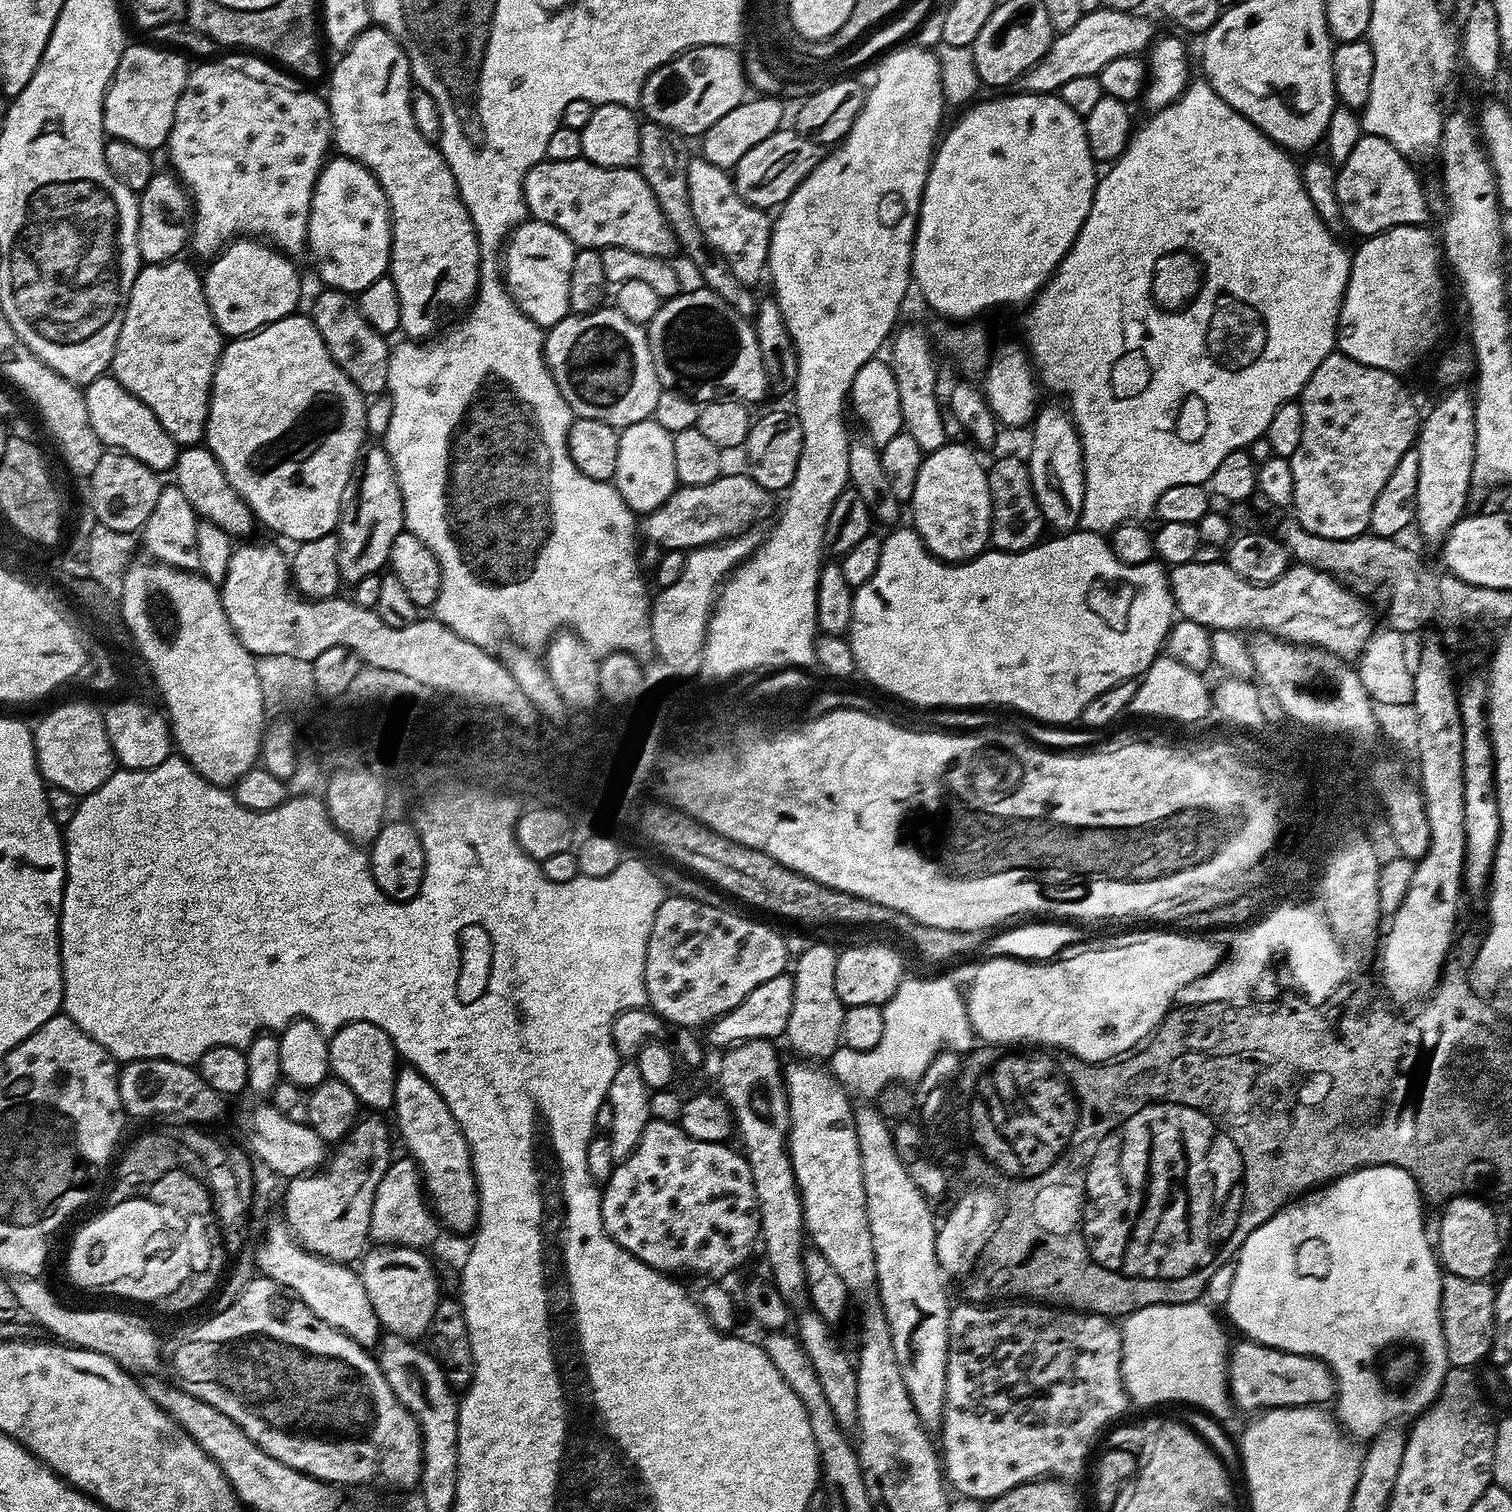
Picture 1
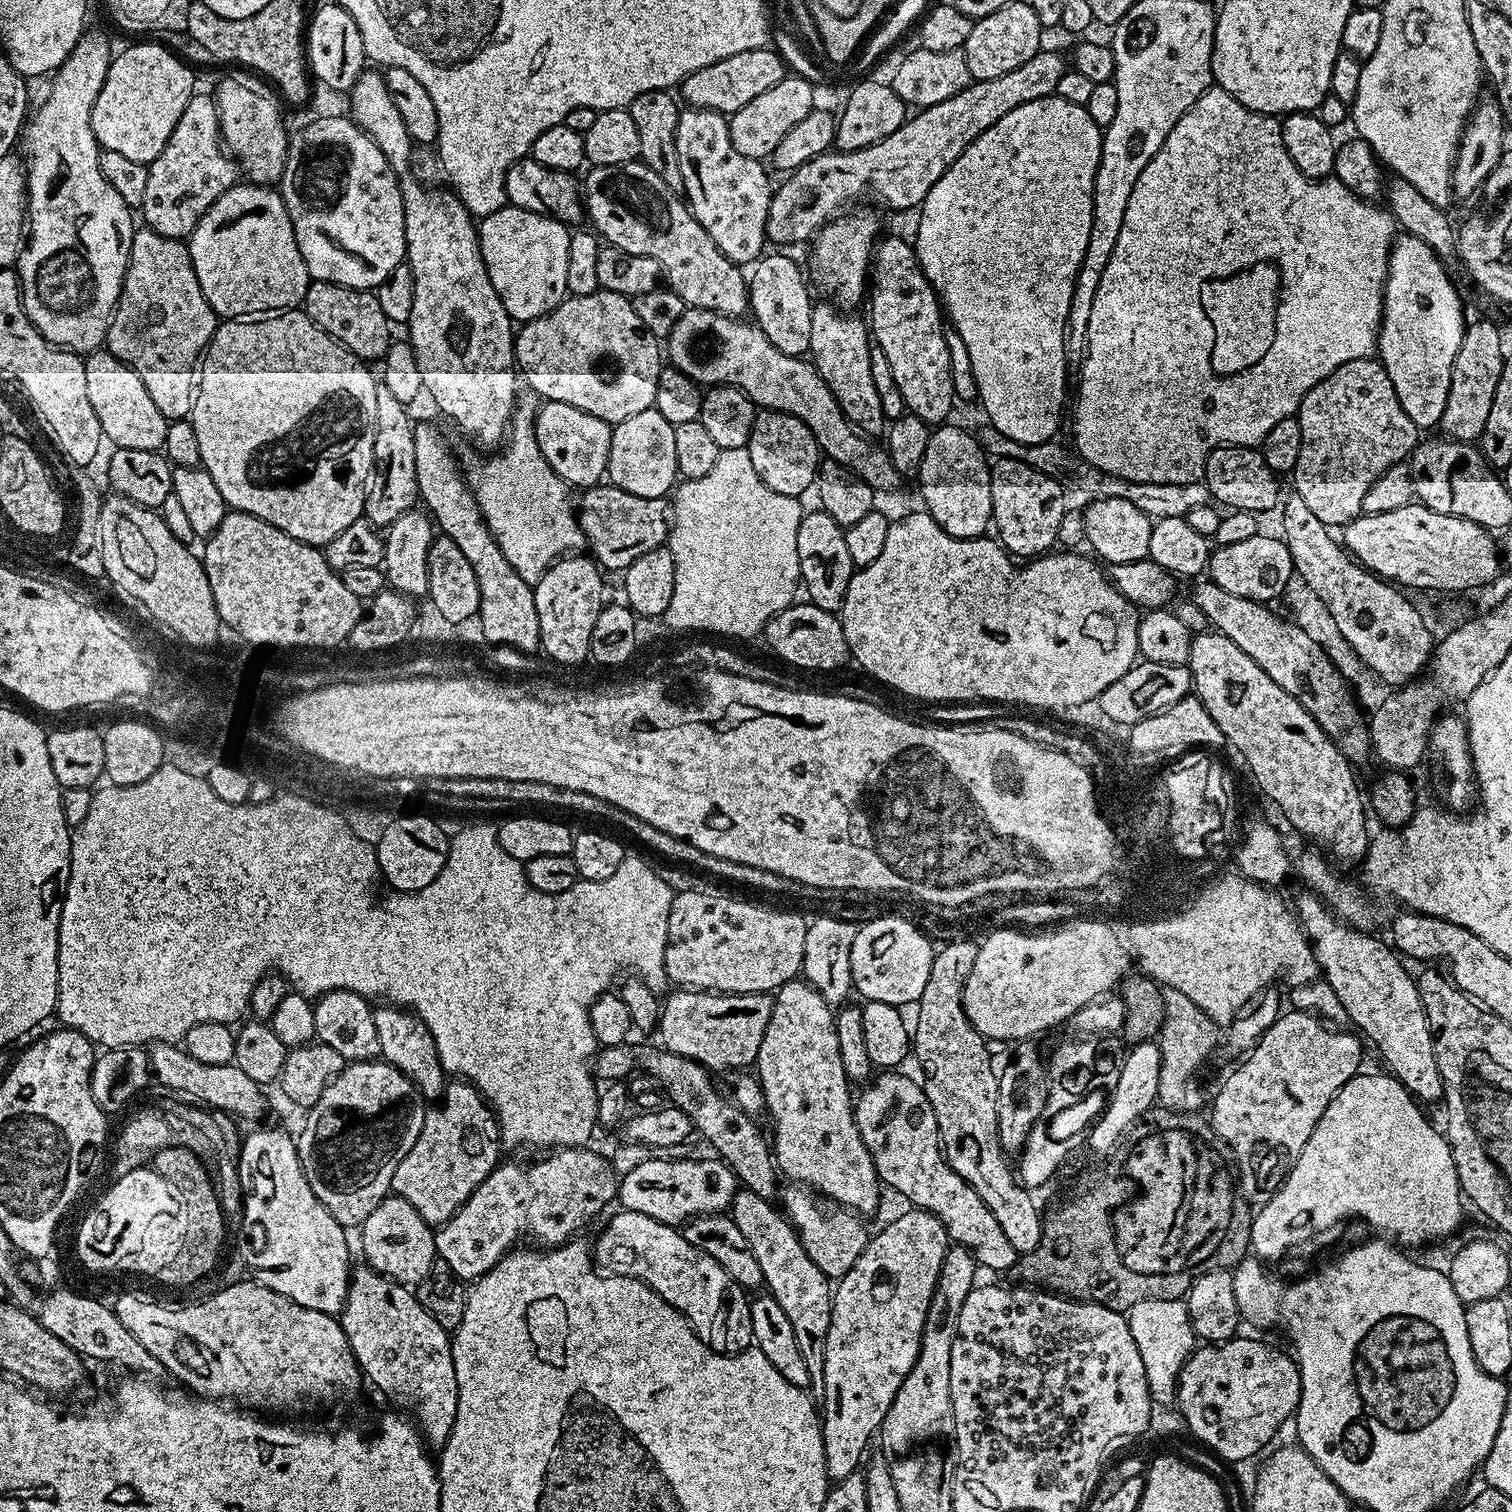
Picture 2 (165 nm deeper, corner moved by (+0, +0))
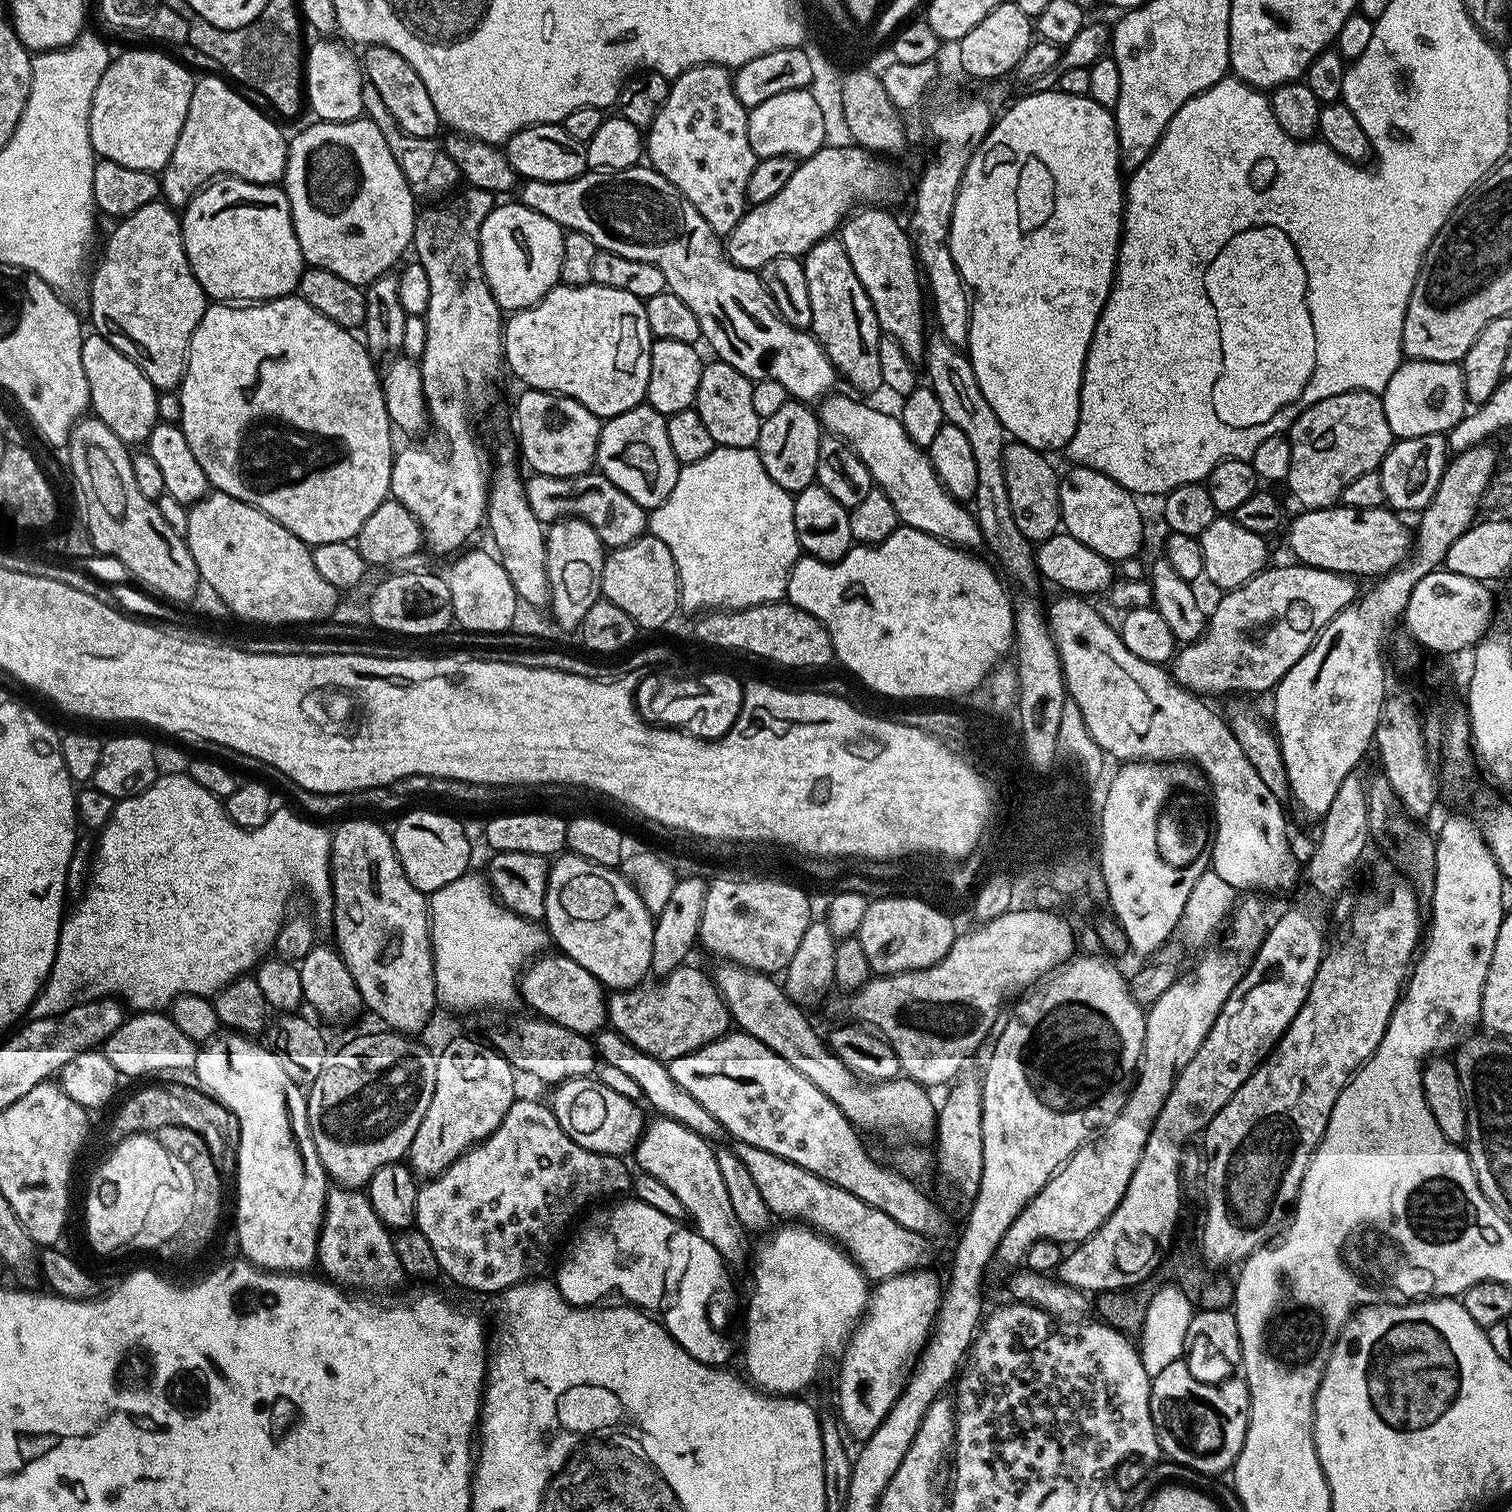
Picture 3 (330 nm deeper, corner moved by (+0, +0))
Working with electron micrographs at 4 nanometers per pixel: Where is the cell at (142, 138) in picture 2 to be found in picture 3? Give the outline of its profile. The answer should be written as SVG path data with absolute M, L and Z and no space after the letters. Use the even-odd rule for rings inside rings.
M124 52L109 63L106 74L102 74L102 82L98 82L98 90L94 90L88 119L90 142L99 159L130 166L130 170L163 173L170 162L170 154L174 154L174 142L178 142L178 134L182 134L182 122L186 122L186 110L190 110L194 83L193 73L176 60L160 52Z

